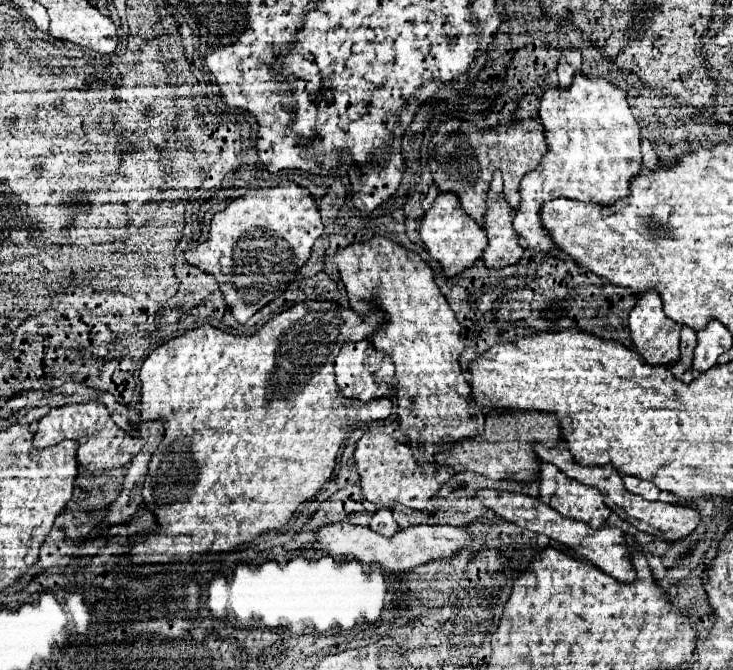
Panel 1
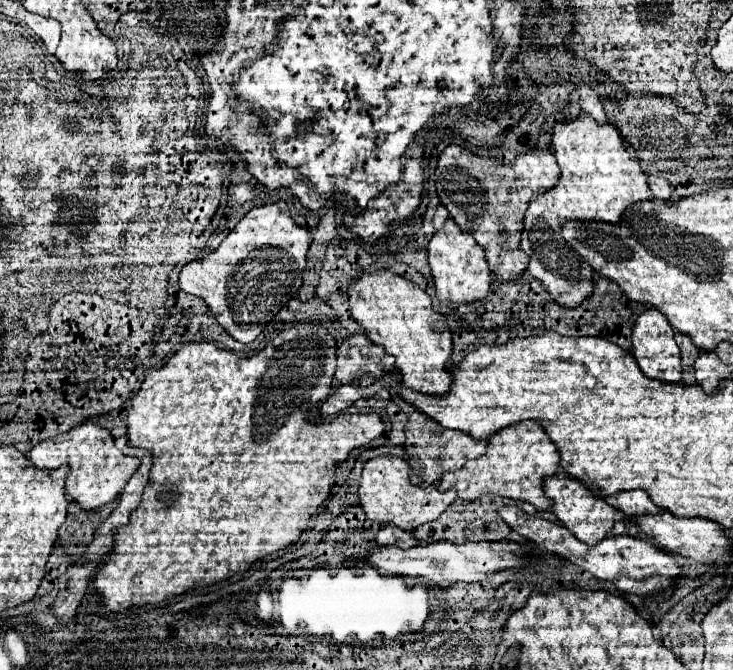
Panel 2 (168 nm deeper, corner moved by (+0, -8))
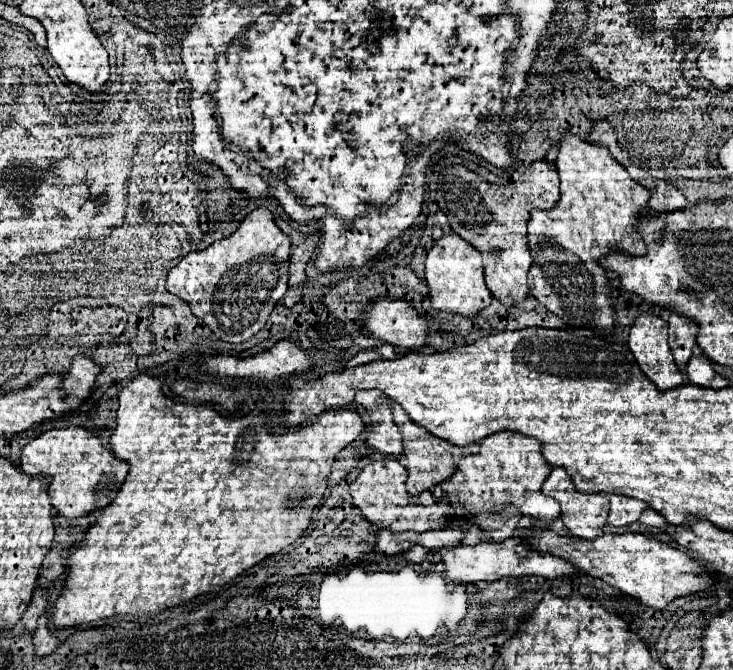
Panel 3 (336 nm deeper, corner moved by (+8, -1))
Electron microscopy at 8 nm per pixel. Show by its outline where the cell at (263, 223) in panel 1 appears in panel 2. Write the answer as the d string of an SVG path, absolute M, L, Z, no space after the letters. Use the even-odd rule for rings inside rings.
M283 200L251 208L215 252L181 268L179 286L189 294L201 296L229 336L249 344L297 296L311 240L311 230L293 222Z

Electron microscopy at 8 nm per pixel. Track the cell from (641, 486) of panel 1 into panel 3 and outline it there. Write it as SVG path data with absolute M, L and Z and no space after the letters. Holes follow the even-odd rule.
M611 495L611 511L609 511L609 525L613 527L625 527L639 519L639 515L647 509L645 503L639 499L623 497L623 495Z

